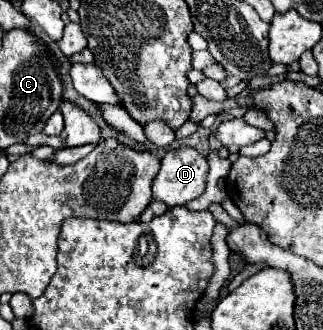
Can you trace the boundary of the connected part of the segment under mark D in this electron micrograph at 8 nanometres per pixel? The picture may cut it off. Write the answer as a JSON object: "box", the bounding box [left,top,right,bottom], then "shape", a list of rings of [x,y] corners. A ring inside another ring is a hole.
{"box":[152,147,208,207],"shape":[[[192,147],[170,149],[152,181],[152,193],[154,199],[164,201],[168,207],[184,205],[204,193],[206,179],[208,161],[204,155]]]}

